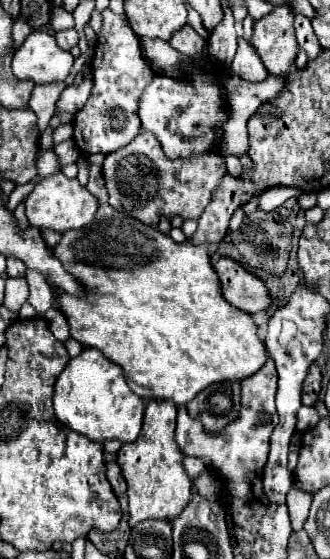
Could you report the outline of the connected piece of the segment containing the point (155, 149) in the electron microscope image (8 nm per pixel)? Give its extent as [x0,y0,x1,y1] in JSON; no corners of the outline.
[103,129,225,227]

